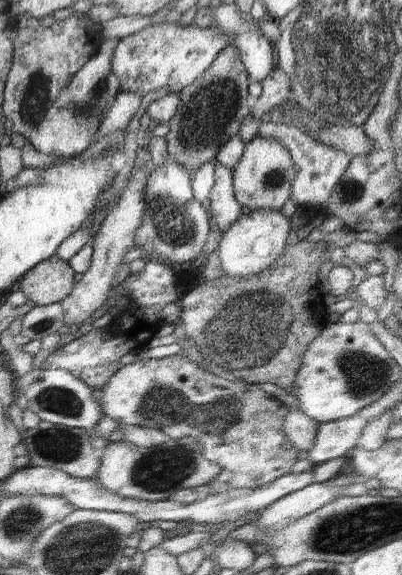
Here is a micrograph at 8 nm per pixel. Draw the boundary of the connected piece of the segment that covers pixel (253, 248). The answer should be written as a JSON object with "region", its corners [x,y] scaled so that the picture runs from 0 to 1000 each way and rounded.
{"region":[[[627,363],[619,370],[602,370],[587,388],[552,409],[540,437],[560,478],[572,482],[612,482],[637,478],[672,461],[682,461],[711,430],[711,416],[724,405],[724,379],[682,363]]]}

